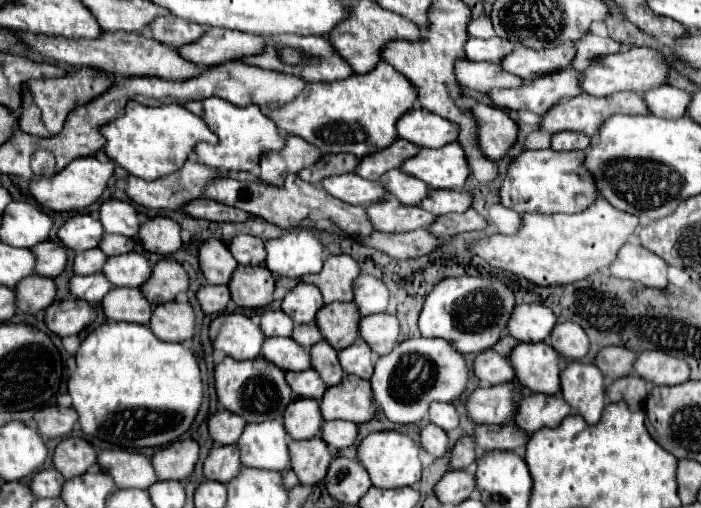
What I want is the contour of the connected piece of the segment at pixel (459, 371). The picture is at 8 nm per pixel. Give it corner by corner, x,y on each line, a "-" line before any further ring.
413,338
413,340
399,342
389,354
377,358
375,372
369,378
369,384
373,390
375,402
381,406
381,410
391,422
413,424
427,416
427,408
431,402
453,402
463,394
467,386
467,366
463,356
455,348
451,348
449,342
441,338

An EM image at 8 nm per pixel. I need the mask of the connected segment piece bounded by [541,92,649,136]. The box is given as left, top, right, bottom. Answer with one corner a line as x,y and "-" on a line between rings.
617,92
617,94
605,96
605,98
595,98
595,96
589,96
589,94
581,94
577,98
563,100
555,108
551,108
551,112
547,112
543,116
541,130
547,130
547,132
573,130
573,132
583,132
587,136
597,136
601,124
613,114
649,114
649,108
647,108
645,100
639,94
633,94
633,92

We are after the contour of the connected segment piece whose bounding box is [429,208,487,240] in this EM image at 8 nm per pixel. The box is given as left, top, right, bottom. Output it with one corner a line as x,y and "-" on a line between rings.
469,208
465,214
445,214
435,220
435,224
429,226
429,232
435,232
437,238
451,238
461,232
473,232
473,230
485,230
487,220
477,214
473,208

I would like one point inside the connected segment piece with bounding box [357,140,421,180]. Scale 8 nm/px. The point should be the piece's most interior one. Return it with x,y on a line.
372,167

